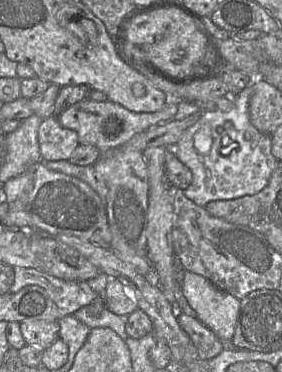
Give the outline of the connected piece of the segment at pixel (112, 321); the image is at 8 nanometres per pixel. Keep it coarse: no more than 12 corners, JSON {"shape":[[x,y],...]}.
{"shape":[[96,297],[74,316],[90,329],[112,329],[128,338],[127,315],[109,311]]}

